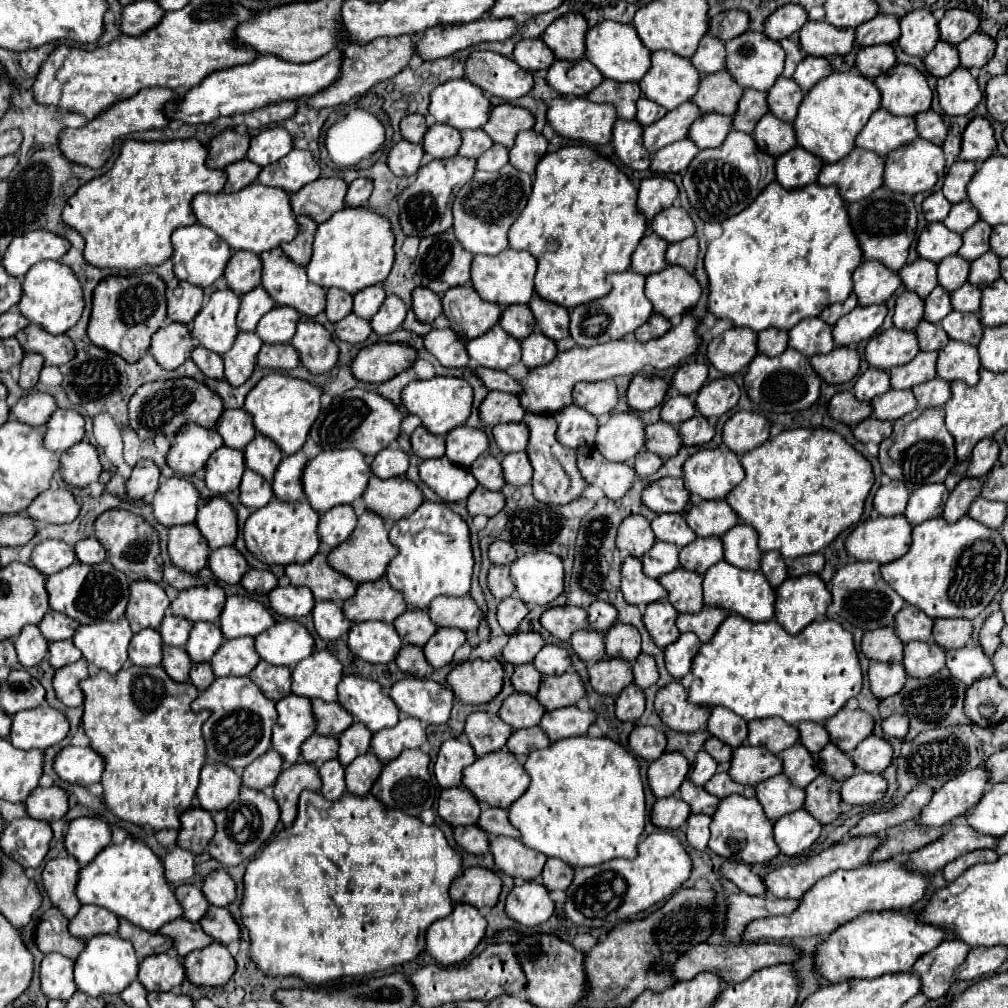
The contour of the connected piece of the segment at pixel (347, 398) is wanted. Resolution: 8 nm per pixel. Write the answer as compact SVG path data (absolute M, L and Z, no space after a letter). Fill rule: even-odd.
M354 388L354 390L348 390L340 396L336 396L332 400L332 404L318 414L316 422L310 428L310 438L322 450L354 448L354 450L362 452L366 458L372 458L380 450L388 448L390 442L394 442L398 438L400 420L402 420L402 414L390 400L386 400L374 392L368 392L364 388Z

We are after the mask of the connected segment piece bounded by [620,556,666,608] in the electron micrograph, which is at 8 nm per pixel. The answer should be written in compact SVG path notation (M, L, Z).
M628 556L622 562L622 584L620 590L624 594L624 600L628 604L634 604L638 608L656 602L656 600L664 600L666 598L666 590L658 584L658 580L650 580L644 576L642 572L642 562L634 556Z

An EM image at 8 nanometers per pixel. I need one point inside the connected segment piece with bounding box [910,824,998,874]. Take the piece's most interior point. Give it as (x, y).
(961, 839)

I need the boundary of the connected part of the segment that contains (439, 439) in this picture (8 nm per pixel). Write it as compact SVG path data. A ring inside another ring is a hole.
M418 426L412 432L410 444L412 444L412 452L422 460L444 456L444 436L434 436L424 426Z

